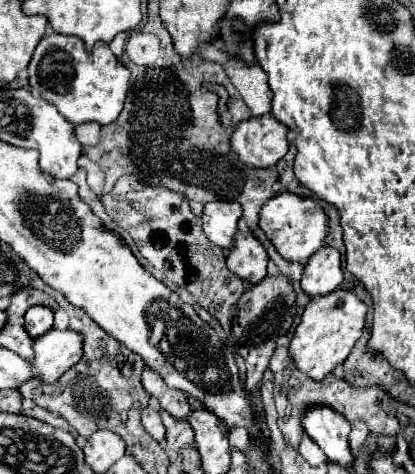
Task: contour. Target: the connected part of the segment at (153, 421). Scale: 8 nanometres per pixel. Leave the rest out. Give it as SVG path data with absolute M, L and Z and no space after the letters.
M152 399L152 403L142 411L142 425L144 425L144 429L146 429L158 443L164 441L164 425L162 425L162 421L160 421L160 413L158 413L156 399Z

